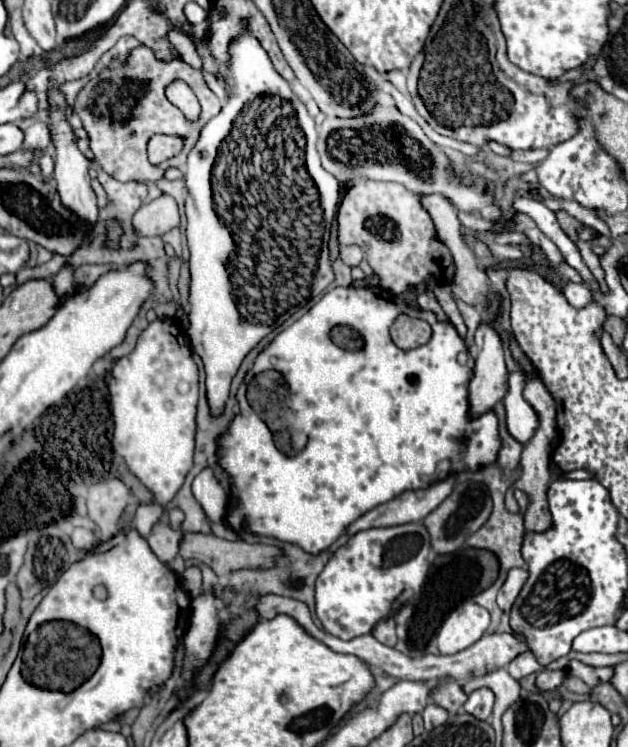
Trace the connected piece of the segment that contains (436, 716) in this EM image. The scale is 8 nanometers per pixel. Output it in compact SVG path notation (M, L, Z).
M427 704L425 710L423 710L423 724L425 724L425 730L433 730L435 726L441 726L443 722L447 720L447 710L435 706L435 704Z

